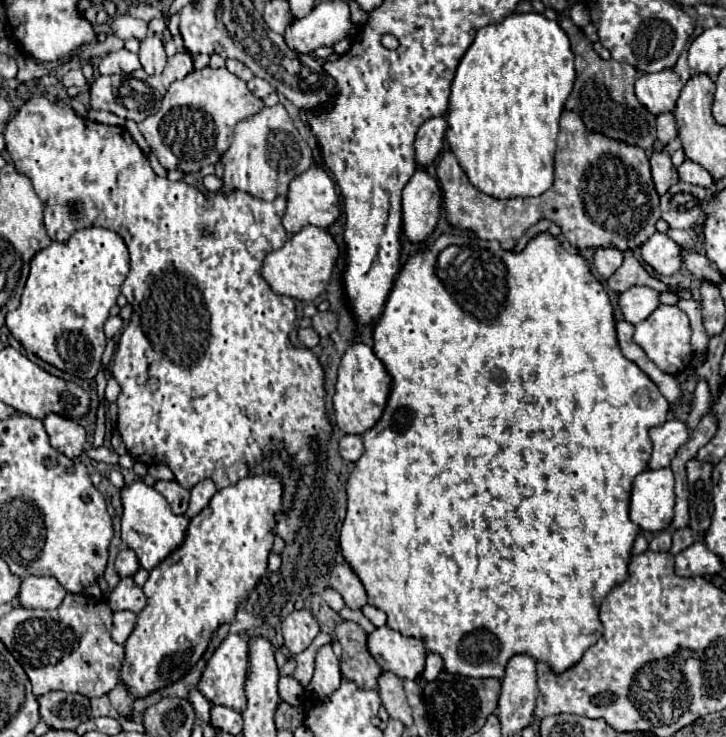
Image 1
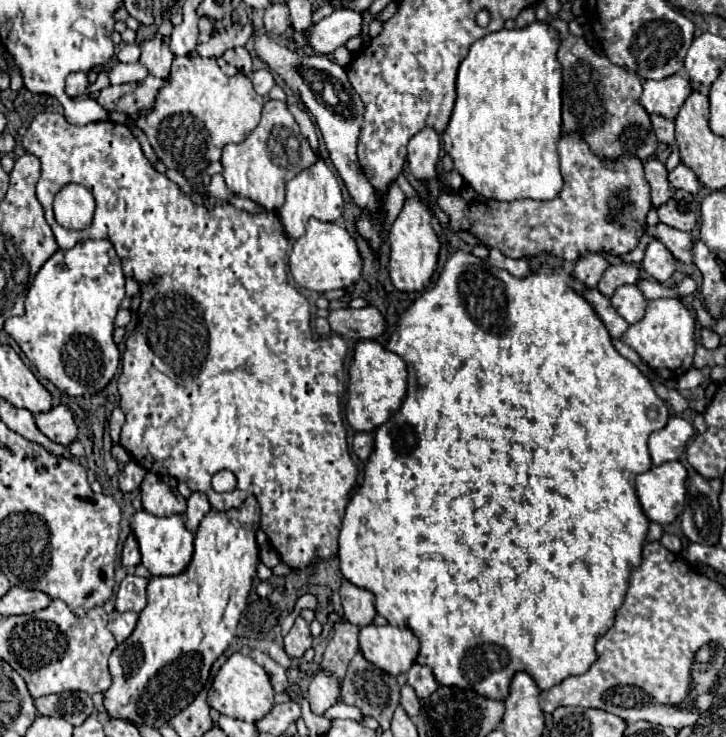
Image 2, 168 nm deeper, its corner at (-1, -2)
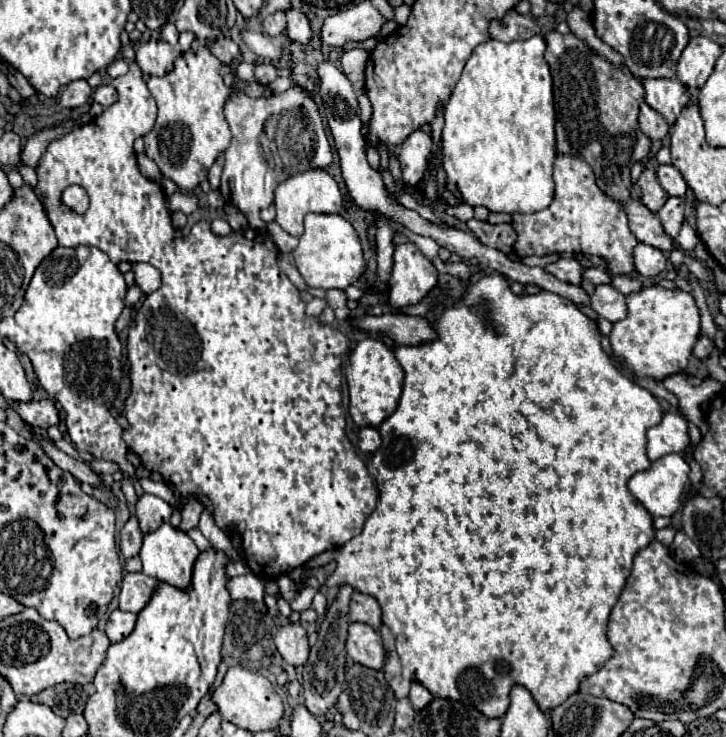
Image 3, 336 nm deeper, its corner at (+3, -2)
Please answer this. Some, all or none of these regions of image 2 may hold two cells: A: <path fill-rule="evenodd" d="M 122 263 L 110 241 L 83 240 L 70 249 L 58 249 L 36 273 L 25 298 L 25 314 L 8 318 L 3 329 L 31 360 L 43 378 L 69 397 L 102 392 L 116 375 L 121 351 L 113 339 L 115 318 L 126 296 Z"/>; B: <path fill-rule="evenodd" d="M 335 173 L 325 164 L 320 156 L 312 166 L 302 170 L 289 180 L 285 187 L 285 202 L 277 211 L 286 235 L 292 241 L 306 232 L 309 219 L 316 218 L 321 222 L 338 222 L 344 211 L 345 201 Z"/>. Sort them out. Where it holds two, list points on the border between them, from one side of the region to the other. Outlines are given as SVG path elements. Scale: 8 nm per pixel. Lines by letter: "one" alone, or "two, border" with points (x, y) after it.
A: one
B: one

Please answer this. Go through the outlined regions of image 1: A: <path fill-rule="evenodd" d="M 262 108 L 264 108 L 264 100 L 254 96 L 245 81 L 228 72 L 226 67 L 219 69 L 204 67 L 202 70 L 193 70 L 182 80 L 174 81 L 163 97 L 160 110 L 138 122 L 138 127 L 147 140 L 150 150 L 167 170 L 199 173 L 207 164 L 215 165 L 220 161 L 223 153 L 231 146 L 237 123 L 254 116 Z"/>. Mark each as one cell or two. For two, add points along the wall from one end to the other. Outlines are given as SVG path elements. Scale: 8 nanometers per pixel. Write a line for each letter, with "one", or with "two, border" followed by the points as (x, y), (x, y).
A: one

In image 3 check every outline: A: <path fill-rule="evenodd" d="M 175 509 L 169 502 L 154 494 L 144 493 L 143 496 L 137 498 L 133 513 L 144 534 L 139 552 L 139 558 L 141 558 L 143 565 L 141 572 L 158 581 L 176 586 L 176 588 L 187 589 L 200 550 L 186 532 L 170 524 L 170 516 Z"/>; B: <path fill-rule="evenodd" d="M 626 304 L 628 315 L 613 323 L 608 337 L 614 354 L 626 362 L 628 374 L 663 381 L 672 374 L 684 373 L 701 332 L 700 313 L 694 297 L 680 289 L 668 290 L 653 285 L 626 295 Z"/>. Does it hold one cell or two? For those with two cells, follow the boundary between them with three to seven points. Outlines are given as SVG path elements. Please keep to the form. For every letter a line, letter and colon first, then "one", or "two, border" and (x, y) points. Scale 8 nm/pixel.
A: two, border (168, 521), (163, 522), (144, 534)
B: one

